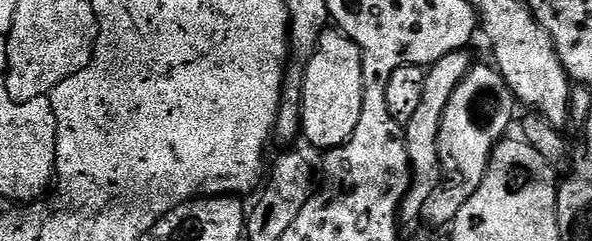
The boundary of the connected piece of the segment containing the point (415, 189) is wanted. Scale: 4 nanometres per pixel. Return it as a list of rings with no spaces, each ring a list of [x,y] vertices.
[[[462,50],[443,54],[435,63],[428,65],[425,81],[423,82],[423,98],[412,116],[411,122],[404,125],[405,138],[409,141],[409,162],[411,165],[411,179],[409,189],[401,199],[399,216],[402,221],[422,219],[421,210],[427,198],[431,196],[437,188],[437,183],[441,181],[441,159],[439,158],[439,134],[441,133],[441,123],[443,114],[447,110],[447,102],[451,102],[451,94],[455,94],[459,82],[473,67],[474,57],[469,57],[468,51]]]

